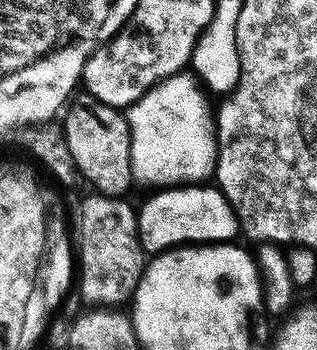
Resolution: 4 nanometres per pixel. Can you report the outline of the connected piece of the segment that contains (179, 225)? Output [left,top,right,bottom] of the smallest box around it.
[137,184,240,256]

